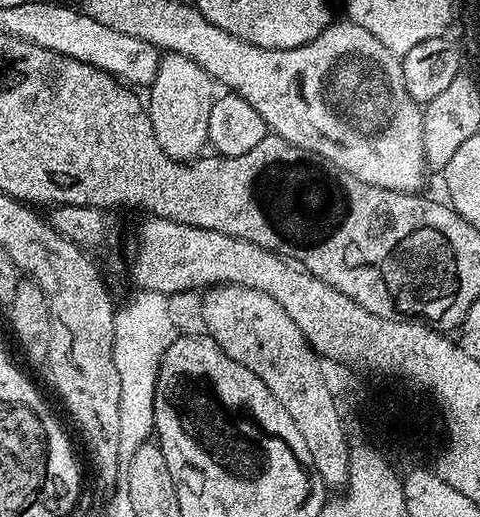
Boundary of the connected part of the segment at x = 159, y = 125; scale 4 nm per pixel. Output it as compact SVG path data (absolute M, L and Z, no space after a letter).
M165 52L158 62L158 72L147 88L147 111L155 130L157 145L171 160L192 162L206 151L209 144L207 122L215 99L215 81L191 58L178 52Z

